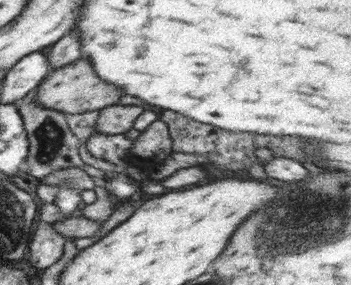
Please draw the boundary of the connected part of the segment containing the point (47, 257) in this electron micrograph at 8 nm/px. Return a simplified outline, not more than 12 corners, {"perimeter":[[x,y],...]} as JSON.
{"perimeter":[[41,222],[28,245],[32,266],[46,269],[67,239]]}

